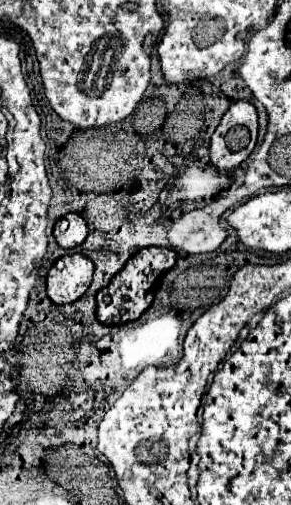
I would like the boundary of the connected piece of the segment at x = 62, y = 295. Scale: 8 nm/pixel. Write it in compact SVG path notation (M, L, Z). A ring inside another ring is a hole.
M63 255L47 273L47 295L55 305L77 301L89 287L93 263L85 255Z

